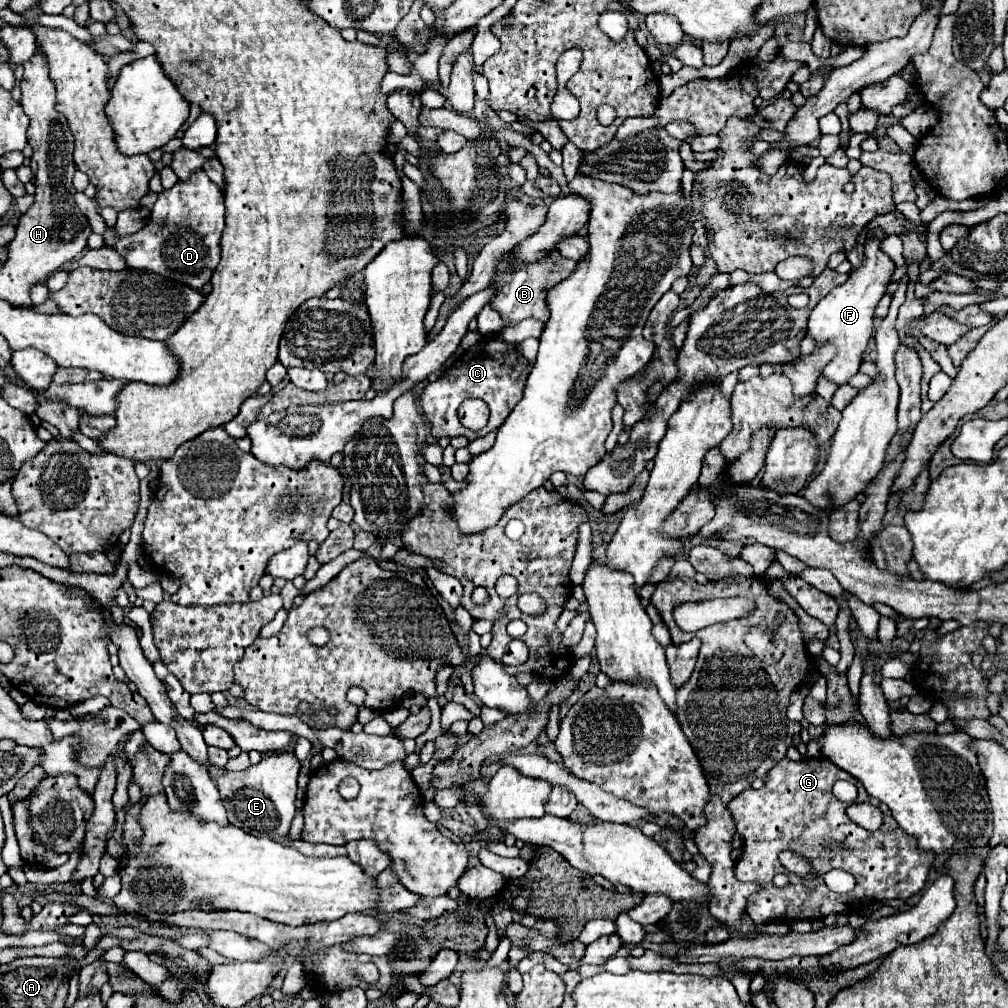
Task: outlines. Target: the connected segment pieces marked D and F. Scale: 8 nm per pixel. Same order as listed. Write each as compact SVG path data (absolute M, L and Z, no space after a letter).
M203 169L194 172L186 181L179 180L171 189L163 190L158 195L152 211L150 211L150 219L148 219L146 227L142 231L128 235L128 237L122 237L122 239L116 237L114 229L106 227L104 219L98 213L98 207L94 207L94 199L88 199L84 193L76 193L74 201L76 201L78 209L88 217L92 231L100 233L104 237L106 245L114 247L126 259L126 265L130 269L154 271L162 277L180 281L188 287L202 289L204 283L210 281L210 277L212 277L212 273L214 273L214 269L220 261L220 237L222 237L222 231L224 231L224 195L222 195L222 189L214 185L214 182L209 179Z
M876 229L866 237L864 243L864 261L860 267L854 267L846 279L844 285L834 287L810 313L808 319L808 333L814 337L816 347L832 343L838 349L838 355L828 363L828 367L822 371L822 375L838 385L848 383L852 375L858 373L858 367L862 363L862 353L866 351L868 339L874 331L874 309L878 301L884 297L886 287L892 279L892 273L896 269L894 261L880 249L882 239L888 235L882 229Z

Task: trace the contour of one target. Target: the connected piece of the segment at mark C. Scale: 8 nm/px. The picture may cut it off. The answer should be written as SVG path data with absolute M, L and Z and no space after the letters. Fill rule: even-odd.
M500 335L482 337L474 347L464 351L462 357L452 367L448 367L438 381L428 383L424 387L418 401L420 401L422 413L426 415L430 427L432 427L430 429L432 437L434 439L440 439L440 437L452 439L452 437L464 435L468 441L474 441L474 439L484 437L486 433L498 429L506 421L506 417L510 415L514 405L518 405L518 401L522 399L524 383L526 383L530 371L532 371L532 363L526 357L522 357L514 345L508 345ZM470 397L478 397L478 399L486 401L486 405L490 407L488 425L482 427L480 431L470 431L464 425L460 425L460 421L458 421L458 407L462 401L466 401Z

